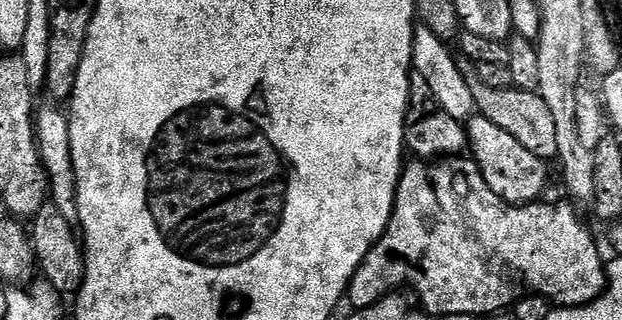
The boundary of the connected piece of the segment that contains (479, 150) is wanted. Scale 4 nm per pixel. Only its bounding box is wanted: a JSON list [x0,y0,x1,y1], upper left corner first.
[467,116,546,206]

